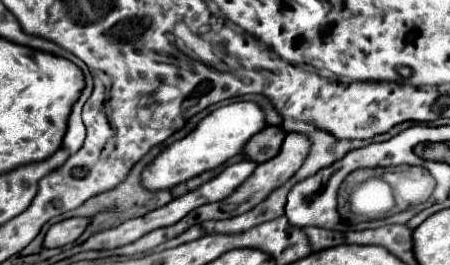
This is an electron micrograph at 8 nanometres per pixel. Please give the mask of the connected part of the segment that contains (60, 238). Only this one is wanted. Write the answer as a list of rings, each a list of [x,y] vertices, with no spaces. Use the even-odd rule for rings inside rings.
[[[71,217],[65,221],[59,221],[49,227],[43,245],[45,247],[63,247],[67,243],[73,243],[89,225],[89,217]]]

